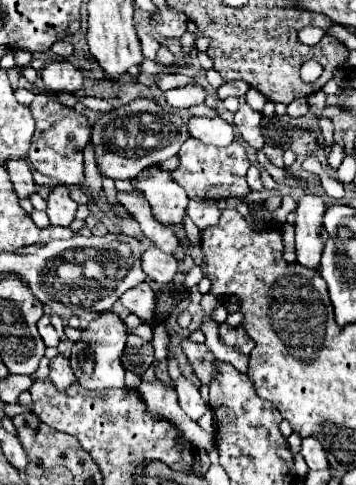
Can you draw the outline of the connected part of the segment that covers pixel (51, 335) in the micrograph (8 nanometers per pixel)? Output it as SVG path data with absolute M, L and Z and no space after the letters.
M44 315L44 317L38 321L38 331L40 331L40 335L42 335L42 339L44 339L44 343L46 343L48 347L58 347L60 337L58 337L56 329L50 325L48 315Z

